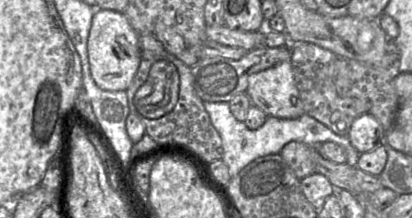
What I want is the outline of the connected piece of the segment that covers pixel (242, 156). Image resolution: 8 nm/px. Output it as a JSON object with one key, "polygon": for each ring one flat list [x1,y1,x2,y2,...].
{"polygon":[[203,102,203,105,210,117,212,125,221,137,223,146,221,160,227,165,231,178,236,176,253,160,270,154,279,154,282,148,291,141,298,141,307,145,334,142,345,150,347,156,346,164,351,167,357,166,360,153,351,145,348,136,335,134,327,126,305,113,296,119,280,119,268,116,261,127,251,130,247,128,244,122,238,121,233,116,229,102]]}

